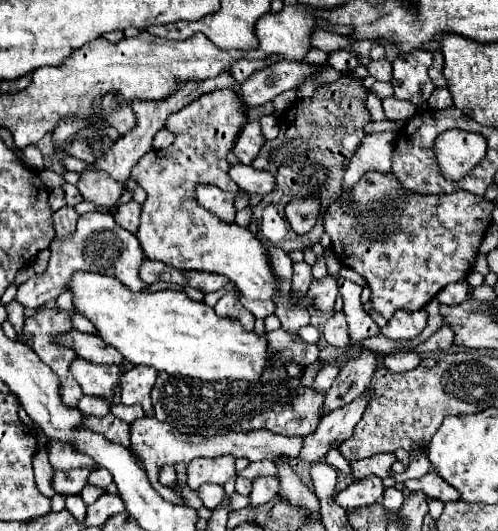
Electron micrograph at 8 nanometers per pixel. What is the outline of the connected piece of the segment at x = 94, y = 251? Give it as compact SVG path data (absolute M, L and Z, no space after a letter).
M87 212L87 214L83 214L77 222L77 230L71 234L71 238L57 238L55 236L51 240L49 250L51 250L51 260L49 260L47 270L41 276L33 276L23 286L19 286L17 300L25 308L37 310L43 304L53 302L59 294L63 294L67 290L67 284L71 282L71 276L77 270L99 272L99 274L119 278L127 288L131 288L135 292L147 288L147 284L139 278L139 266L141 266L145 256L143 256L143 250L139 246L137 236L133 236L131 232L117 226L113 216L107 214L107 212Z

